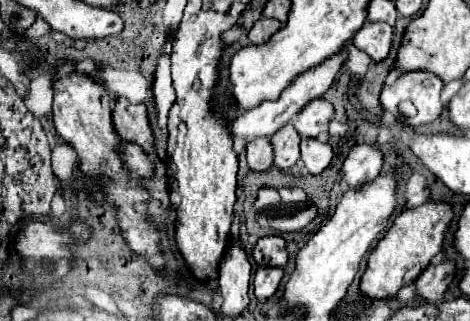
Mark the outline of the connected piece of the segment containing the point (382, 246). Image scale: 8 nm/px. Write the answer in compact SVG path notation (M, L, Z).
M426 201L424 205L402 211L386 235L378 241L368 257L368 267L360 281L360 291L372 299L390 299L402 287L414 283L420 273L430 265L432 257L442 251L446 231L454 219L452 205L446 201Z

